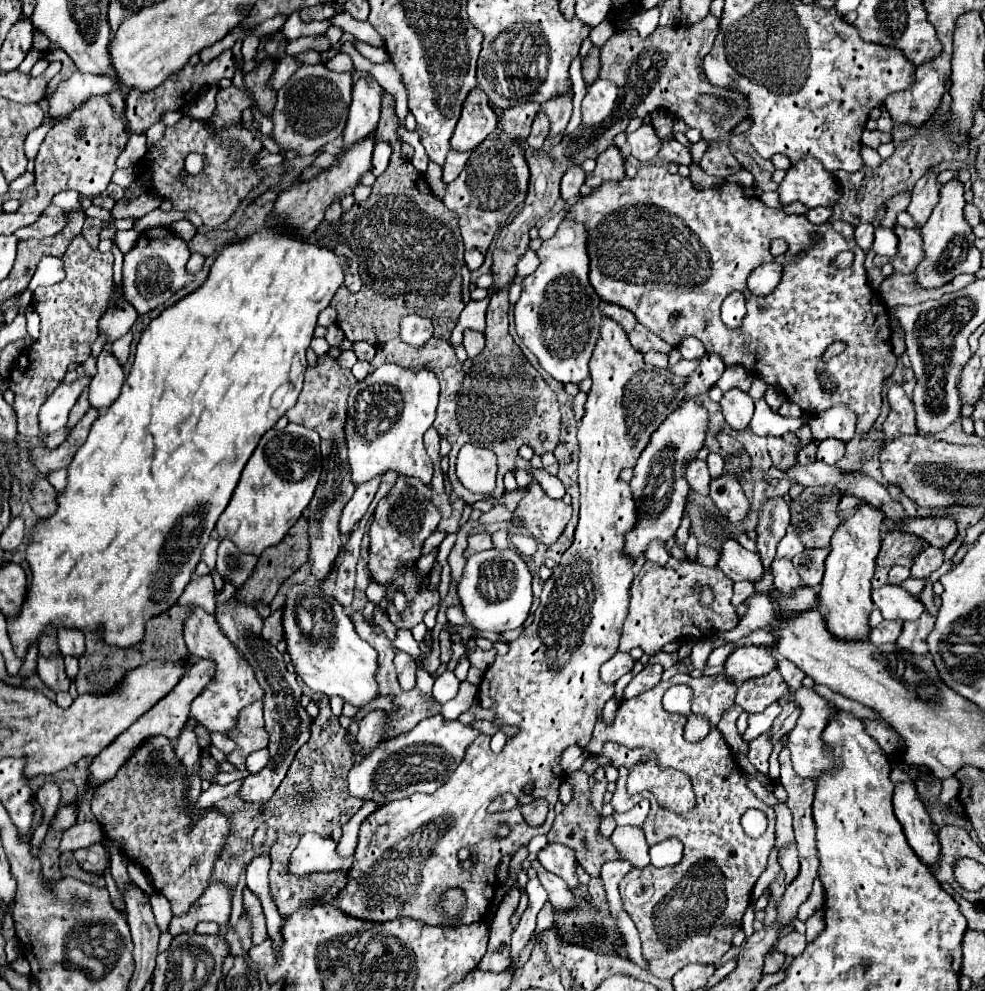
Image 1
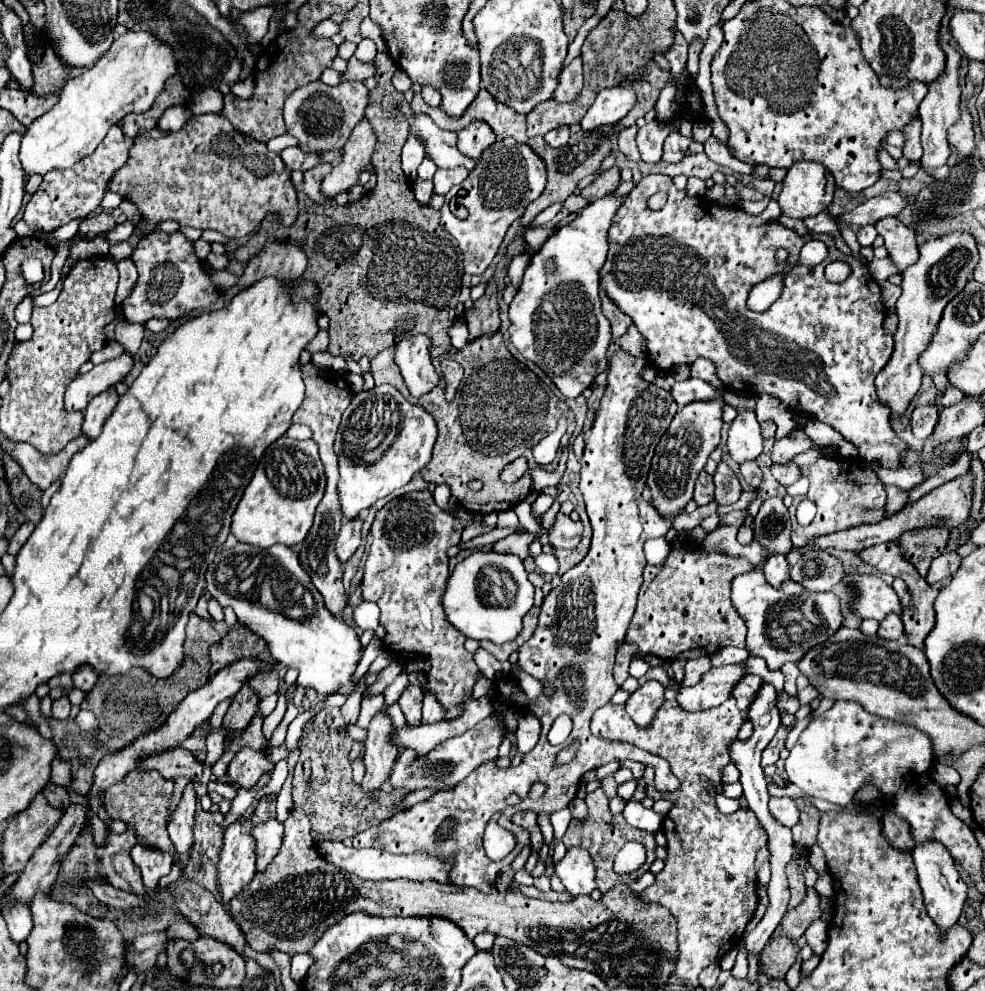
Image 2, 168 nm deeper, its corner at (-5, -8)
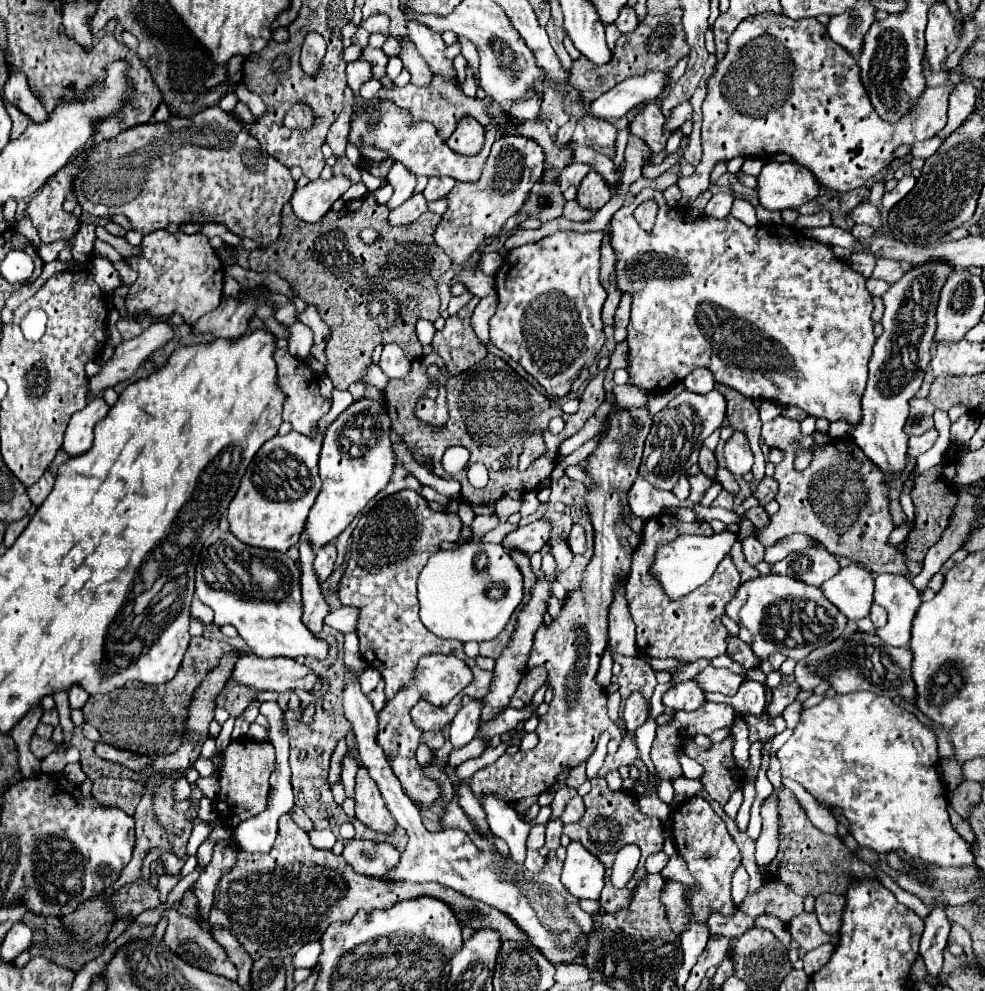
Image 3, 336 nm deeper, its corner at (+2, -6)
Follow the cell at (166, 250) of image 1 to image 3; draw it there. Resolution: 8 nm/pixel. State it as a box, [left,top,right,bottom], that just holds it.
[125,229,223,323]

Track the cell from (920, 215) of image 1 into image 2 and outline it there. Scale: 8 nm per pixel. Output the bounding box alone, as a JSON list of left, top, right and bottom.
[920,33,962,169]

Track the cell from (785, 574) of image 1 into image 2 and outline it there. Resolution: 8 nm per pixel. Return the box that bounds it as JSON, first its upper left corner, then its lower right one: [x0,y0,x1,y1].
[762,553,790,587]

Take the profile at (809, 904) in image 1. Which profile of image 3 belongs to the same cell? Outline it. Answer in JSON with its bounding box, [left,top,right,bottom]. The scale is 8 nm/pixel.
[803,945,835,975]

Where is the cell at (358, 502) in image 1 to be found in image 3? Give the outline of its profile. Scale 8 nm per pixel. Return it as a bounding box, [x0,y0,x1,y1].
[315,543,337,581]

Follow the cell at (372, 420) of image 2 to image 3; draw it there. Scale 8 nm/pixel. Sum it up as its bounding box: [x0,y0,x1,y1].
[307,399,395,547]

